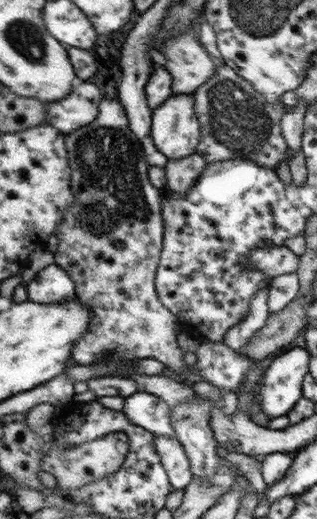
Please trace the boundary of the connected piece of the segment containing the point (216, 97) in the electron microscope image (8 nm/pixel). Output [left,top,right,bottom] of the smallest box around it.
[192,64,292,170]

